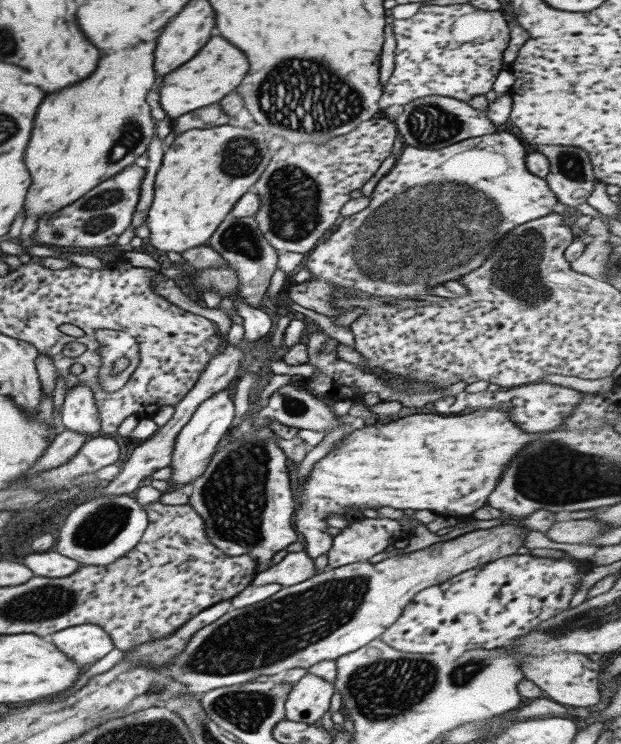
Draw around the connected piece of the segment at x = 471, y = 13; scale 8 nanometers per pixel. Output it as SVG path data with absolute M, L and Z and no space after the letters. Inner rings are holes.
M423 3L409 18L394 19L394 67L387 78L378 108L403 106L423 96L449 96L461 102L491 90L501 70L509 28L501 13L481 10L469 3L444 6Z

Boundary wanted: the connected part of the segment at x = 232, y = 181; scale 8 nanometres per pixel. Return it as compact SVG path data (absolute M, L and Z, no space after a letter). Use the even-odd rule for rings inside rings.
M231 125L215 126L207 130L187 130L179 134L163 154L161 168L155 175L155 192L145 223L149 229L149 244L163 253L177 252L180 255L185 250L206 245L215 228L239 201L241 194L246 194L259 178L272 153L272 150L267 150L261 134L253 134L245 128L233 128Z

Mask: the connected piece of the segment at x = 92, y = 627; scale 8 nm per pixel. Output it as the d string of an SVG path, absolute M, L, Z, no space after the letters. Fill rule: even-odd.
M95 623L68 626L47 638L77 664L91 664L114 649L109 635Z

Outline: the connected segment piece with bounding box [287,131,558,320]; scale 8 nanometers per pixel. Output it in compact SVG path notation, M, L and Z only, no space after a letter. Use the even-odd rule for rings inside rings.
M495 131L491 134L483 134L483 136L476 136L467 138L455 144L439 148L437 150L420 149L415 146L406 146L396 158L391 170L377 182L370 198L370 204L360 213L353 214L352 216L345 217L338 223L337 230L329 236L329 239L322 244L316 245L305 256L305 266L311 274L312 278L302 283L295 283L288 288L287 296L293 303L315 313L325 315L330 320L337 319L343 310L336 308L331 304L334 297L361 297L363 299L371 299L372 296L387 296L387 298L410 298L410 299L428 299L432 300L433 297L427 292L427 286L431 286L431 282L441 284L443 280L457 280L459 274L471 272L477 269L485 257L491 253L491 250L496 246L498 241L507 233L511 233L513 227L535 220L537 218L545 217L547 214L555 213L555 204L558 201L551 193L551 190L546 186L544 178L530 174L525 169L525 148L521 145L521 141L513 134L505 131ZM343 286L345 288L352 288L354 292L344 292L338 289Z

